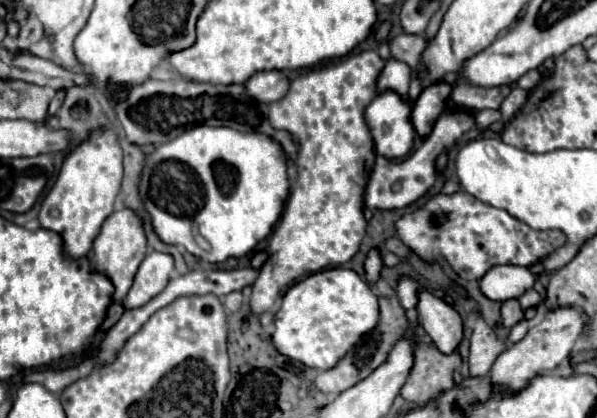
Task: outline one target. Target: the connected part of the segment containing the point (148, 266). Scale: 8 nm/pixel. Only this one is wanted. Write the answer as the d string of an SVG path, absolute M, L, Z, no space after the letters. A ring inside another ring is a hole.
M151 251L145 257L145 261L141 263L141 267L135 275L135 283L123 301L125 309L141 307L147 301L151 301L157 293L161 293L165 289L165 285L169 283L173 269L175 269L175 261L169 253Z

